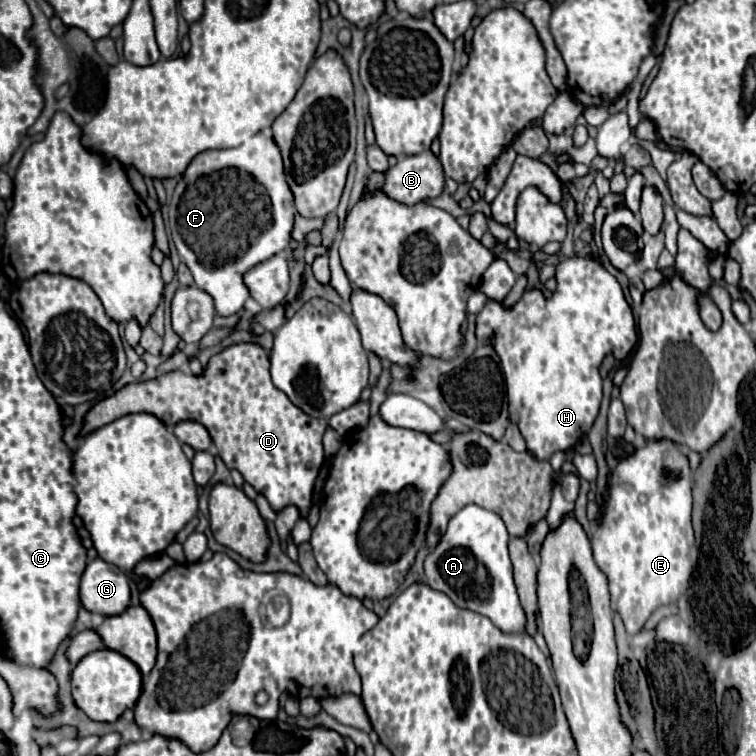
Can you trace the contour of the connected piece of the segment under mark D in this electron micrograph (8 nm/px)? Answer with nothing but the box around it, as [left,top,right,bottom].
[81,344,327,516]

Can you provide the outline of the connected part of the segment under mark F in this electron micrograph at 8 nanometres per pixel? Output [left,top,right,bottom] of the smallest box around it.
[169,132,293,316]

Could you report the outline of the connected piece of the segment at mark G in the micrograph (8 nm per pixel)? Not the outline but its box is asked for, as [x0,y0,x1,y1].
[81,558,131,616]

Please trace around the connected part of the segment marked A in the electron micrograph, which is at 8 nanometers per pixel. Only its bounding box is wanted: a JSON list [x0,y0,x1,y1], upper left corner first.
[423,504,527,634]

